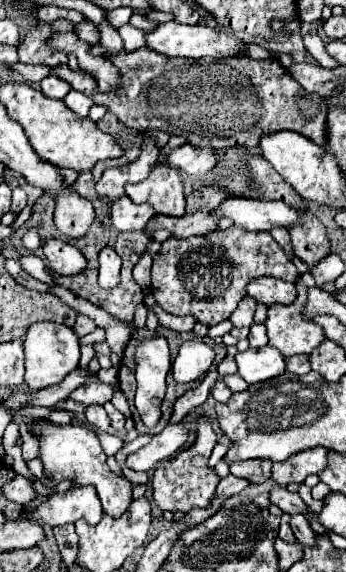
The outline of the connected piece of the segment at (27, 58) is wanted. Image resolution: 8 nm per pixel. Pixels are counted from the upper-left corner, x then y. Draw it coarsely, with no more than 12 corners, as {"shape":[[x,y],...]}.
{"shape":[[50,25],[32,27],[18,45],[30,65],[64,63],[64,53],[48,45]]}

